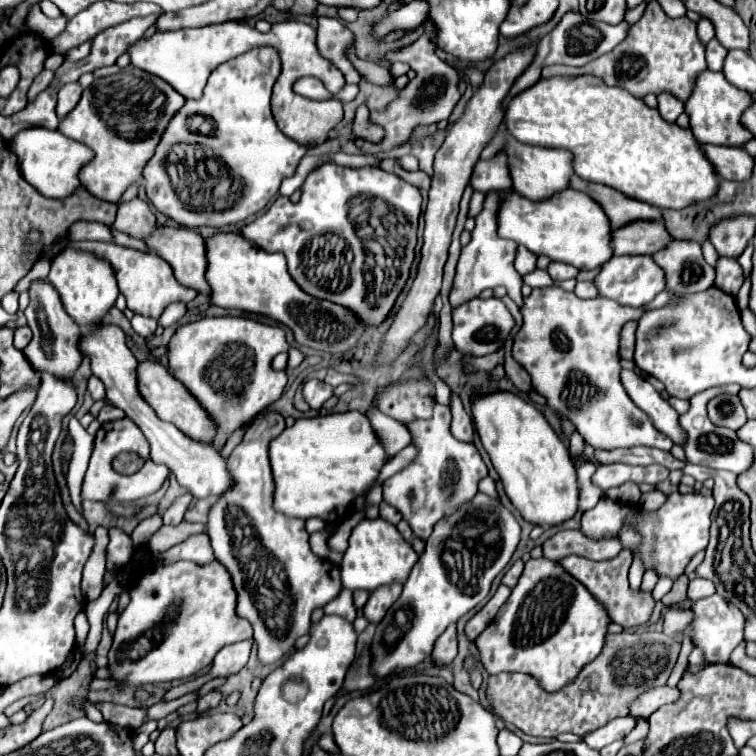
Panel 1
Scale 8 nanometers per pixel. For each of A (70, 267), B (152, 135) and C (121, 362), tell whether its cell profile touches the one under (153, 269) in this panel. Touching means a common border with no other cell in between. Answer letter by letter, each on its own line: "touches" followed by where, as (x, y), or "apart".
A: touches (104, 259)
B: apart
C: apart

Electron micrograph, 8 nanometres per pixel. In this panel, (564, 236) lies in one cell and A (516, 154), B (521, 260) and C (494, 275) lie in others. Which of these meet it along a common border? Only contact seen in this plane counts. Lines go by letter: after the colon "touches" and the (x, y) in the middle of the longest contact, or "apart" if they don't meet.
A: touches (537, 199)
B: touches (527, 249)
C: touches (496, 224)

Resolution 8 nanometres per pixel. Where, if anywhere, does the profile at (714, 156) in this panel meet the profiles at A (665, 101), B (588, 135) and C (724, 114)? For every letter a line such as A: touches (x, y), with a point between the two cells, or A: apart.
A: apart
B: touches (708, 161)
C: touches (721, 145)

